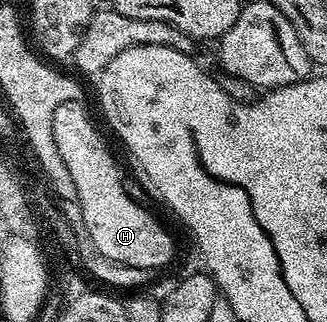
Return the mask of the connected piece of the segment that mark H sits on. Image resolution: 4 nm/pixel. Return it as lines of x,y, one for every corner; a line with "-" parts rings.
63,101
55,109
51,117
51,133
55,137
55,149
59,149
62,164
67,165
67,173
71,173
71,181
75,183
77,201
82,209
82,219
85,222
86,233
95,249
113,263
123,266
137,267
139,270
152,272
155,267
165,267
173,259
173,239
165,232
165,227
145,207
140,207
129,196
125,183
121,180
121,167
115,156
109,152
103,136
97,132
89,111
81,101

